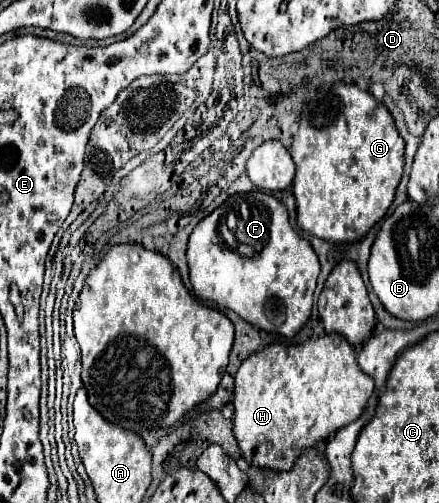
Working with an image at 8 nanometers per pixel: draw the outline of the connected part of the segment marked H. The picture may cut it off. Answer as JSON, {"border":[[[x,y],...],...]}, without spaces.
{"border":[[[325,334],[297,346],[285,346],[279,342],[269,344],[243,360],[235,376],[231,402],[235,410],[233,436],[239,444],[243,460],[263,470],[289,470],[305,450],[325,442],[331,434],[335,434],[335,430],[341,430],[349,422],[357,420],[373,394],[371,378],[359,370],[355,350],[341,334]]]}

